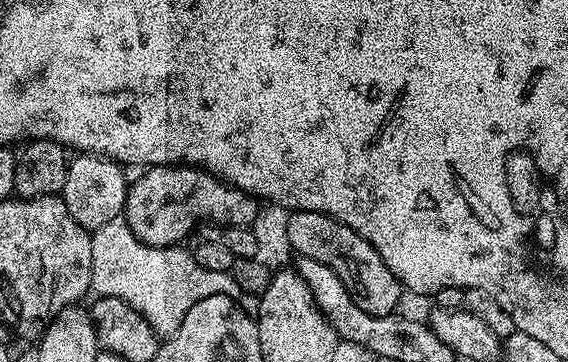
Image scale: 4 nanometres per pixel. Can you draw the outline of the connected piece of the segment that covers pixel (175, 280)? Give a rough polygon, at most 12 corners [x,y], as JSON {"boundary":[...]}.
{"boundary":[[123,217],[91,231],[93,299],[117,298],[167,336],[231,273],[148,246]]}

